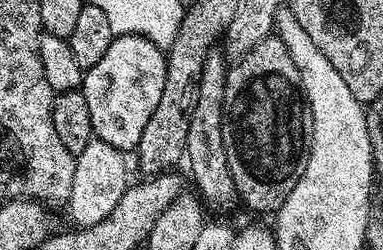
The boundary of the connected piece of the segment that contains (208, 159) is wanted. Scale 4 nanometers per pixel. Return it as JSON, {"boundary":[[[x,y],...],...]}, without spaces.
{"boundary":[[[211,50],[208,58],[204,58],[204,70],[200,74],[196,106],[192,106],[192,114],[188,122],[184,164],[190,167],[190,176],[198,187],[197,195],[207,209],[230,208],[238,200],[236,182],[232,182],[232,170],[228,170],[228,154],[224,150],[222,133],[222,103],[227,71],[227,57],[221,51]]]}

